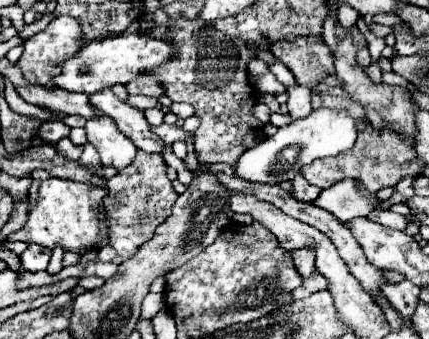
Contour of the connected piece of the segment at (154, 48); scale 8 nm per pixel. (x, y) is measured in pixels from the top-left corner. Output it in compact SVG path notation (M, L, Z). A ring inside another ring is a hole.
M125 34L115 36L99 42L91 42L85 48L81 48L73 58L69 58L63 66L63 72L55 76L55 86L69 90L69 92L83 92L83 94L95 94L105 88L113 88L115 84L129 84L139 74L145 74L149 70L159 68L167 60L175 58L175 50L169 42L147 36L147 34ZM81 64L87 66L87 74L79 74Z

